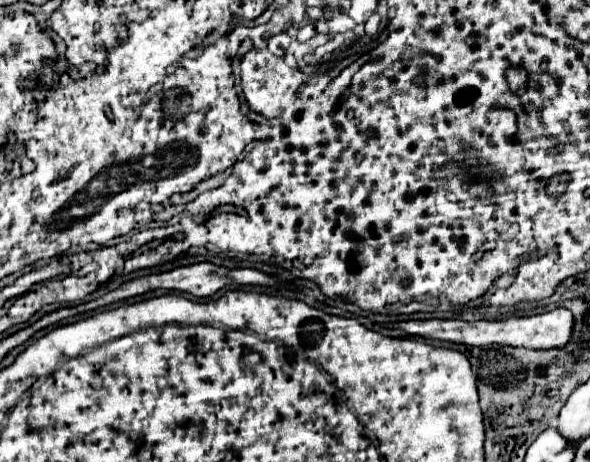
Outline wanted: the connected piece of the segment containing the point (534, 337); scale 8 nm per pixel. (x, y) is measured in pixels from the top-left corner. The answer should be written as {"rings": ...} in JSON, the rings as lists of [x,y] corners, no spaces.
{"rings":[[[555,308],[545,314],[529,316],[529,318],[507,318],[507,320],[479,320],[479,322],[463,322],[463,320],[409,320],[399,322],[399,328],[409,336],[421,336],[431,340],[449,340],[455,344],[501,344],[501,346],[519,346],[531,350],[551,350],[563,348],[571,340],[573,330],[573,314],[565,308]]]}

